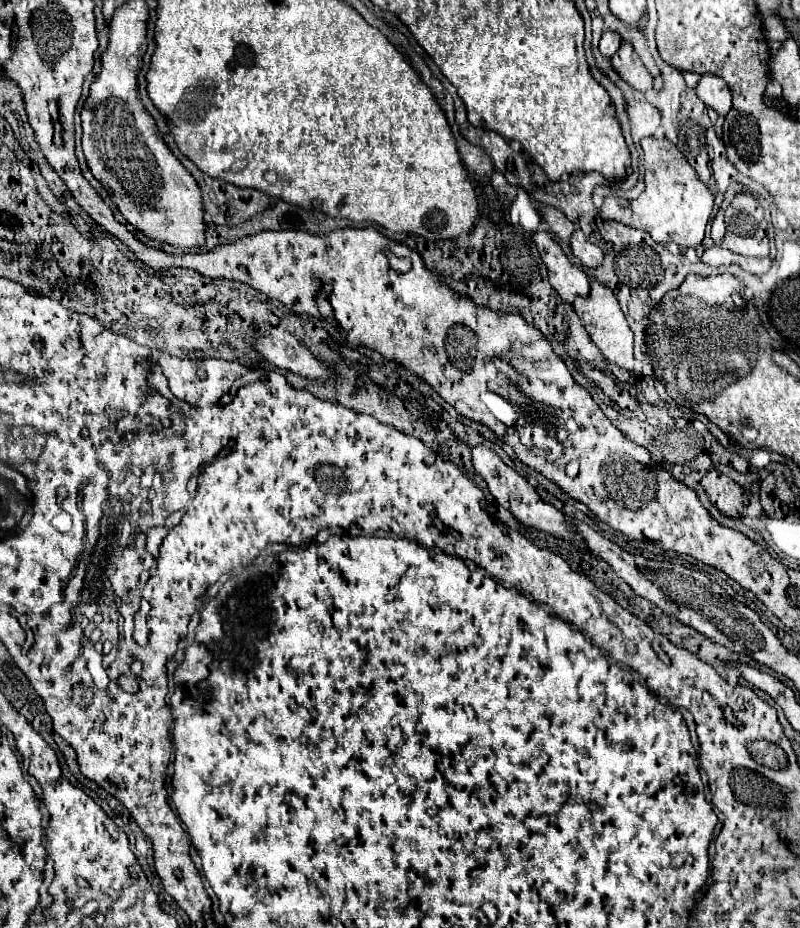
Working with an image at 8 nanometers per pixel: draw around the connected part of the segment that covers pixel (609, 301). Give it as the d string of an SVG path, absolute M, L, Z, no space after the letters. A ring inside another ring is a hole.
M591 278L591 294L587 298L577 298L573 302L573 310L579 314L579 318L583 320L585 330L589 332L589 338L593 340L593 344L601 350L601 354L621 366L623 370L633 370L635 366L635 358L633 358L633 332L627 326L627 320L619 308L619 302L615 298L615 294L601 286L595 278Z

